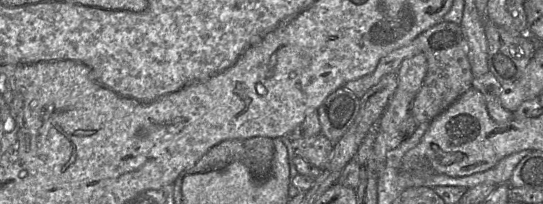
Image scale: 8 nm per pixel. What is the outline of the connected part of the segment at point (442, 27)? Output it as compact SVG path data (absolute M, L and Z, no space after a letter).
M442 21L422 32L409 44L400 47L380 59L375 70L359 79L345 84L348 90L357 97L362 96L380 79L389 73L397 73L401 63L406 58L416 54L423 54L427 59L427 73L420 90L411 104L411 113L417 125L423 122L431 122L444 112L462 94L472 88L474 76L467 57L467 46L462 27L459 23Z

